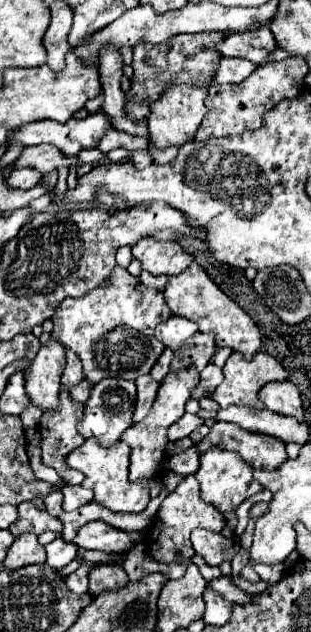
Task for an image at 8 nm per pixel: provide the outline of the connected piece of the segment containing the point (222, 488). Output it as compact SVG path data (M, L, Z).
M212 447L212 449L206 451L204 455L200 455L200 469L196 471L196 479L200 481L202 499L204 499L206 503L212 503L218 511L224 513L224 517L226 517L228 525L232 527L232 531L234 531L234 527L236 527L236 523L238 523L238 517L236 517L238 505L240 505L244 499L248 499L248 497L252 497L254 493L258 493L258 491L264 489L264 487L254 479L252 471L254 471L254 467L252 467L248 461L244 461L238 453L226 451L226 449L222 449L222 447Z

